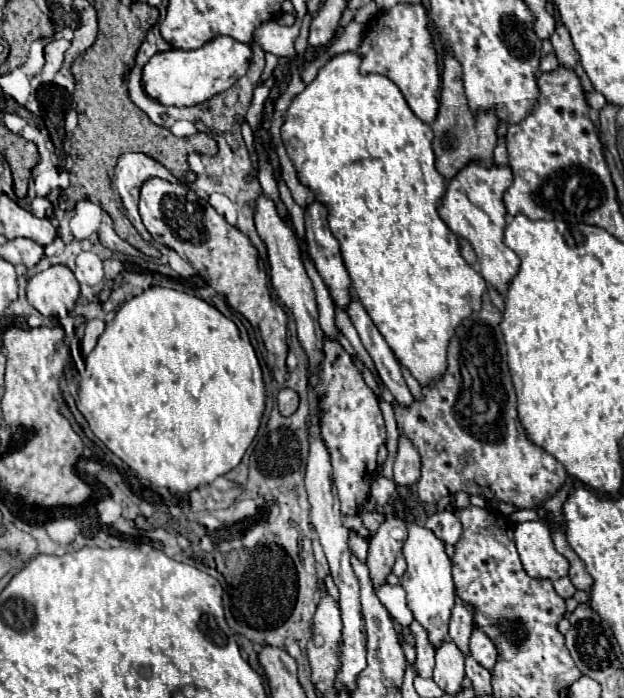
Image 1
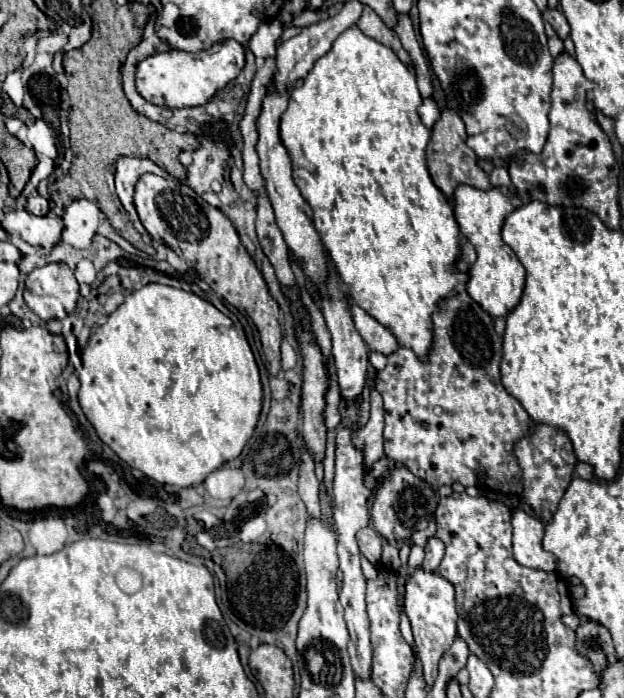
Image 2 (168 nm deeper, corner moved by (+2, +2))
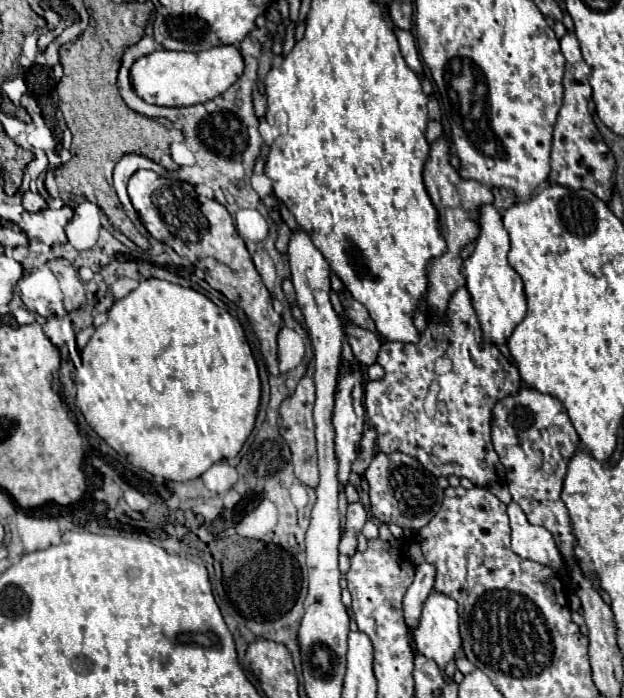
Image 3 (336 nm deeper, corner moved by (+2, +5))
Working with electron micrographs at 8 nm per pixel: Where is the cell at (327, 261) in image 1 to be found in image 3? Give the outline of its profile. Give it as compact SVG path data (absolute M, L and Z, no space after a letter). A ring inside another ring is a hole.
M348 365L338 379L336 407L334 407L334 451L338 461L338 483L348 485L348 475L356 459L356 451L364 433L364 405L362 405L362 375L350 373Z

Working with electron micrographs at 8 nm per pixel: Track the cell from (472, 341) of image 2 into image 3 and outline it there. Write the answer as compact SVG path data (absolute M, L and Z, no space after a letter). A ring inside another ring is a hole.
M460 287L446 311L446 319L440 319L438 315L428 315L428 329L422 333L420 341L416 345L404 345L404 343L384 343L378 351L376 363L384 369L384 379L380 381L368 381L364 389L364 409L368 423L376 429L376 443L378 449L384 453L402 451L406 455L416 457L432 475L436 477L468 477L474 485L486 487L494 481L504 481L504 467L492 447L490 439L490 421L492 421L492 407L496 401L504 399L506 395L520 389L522 379L518 375L518 369L502 357L498 347L494 345L482 345L482 331L476 317L476 311L472 307L472 299L468 295L466 287ZM436 357L450 357L452 369L444 375L434 373L434 361ZM432 381L436 381L436 403L434 407L426 407L426 395L430 393Z

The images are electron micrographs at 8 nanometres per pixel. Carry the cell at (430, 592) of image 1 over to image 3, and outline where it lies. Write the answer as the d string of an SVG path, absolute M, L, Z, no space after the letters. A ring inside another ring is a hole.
M432 591L424 603L420 625L414 631L418 651L424 657L434 659L440 669L456 659L456 653L462 649L456 607L454 599Z

